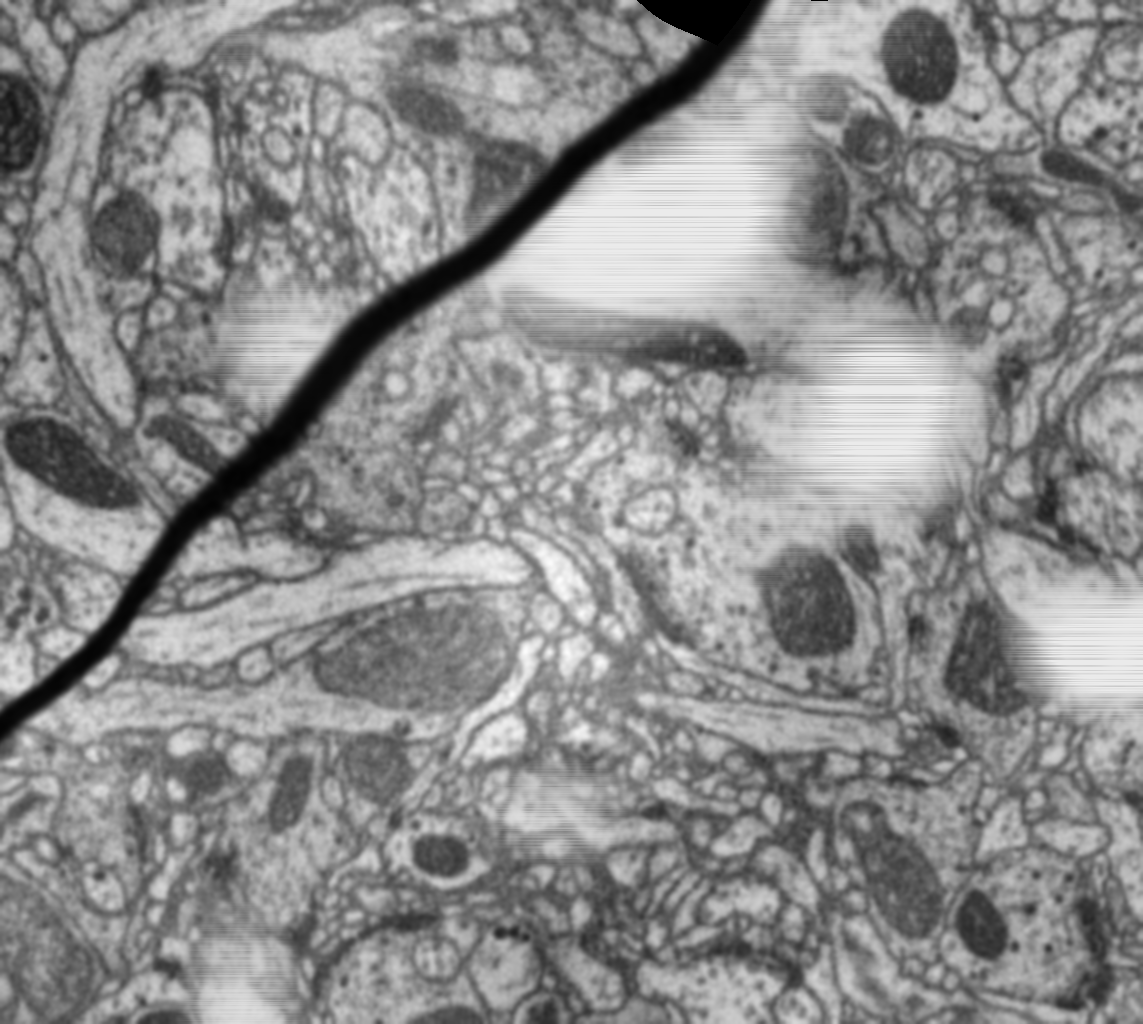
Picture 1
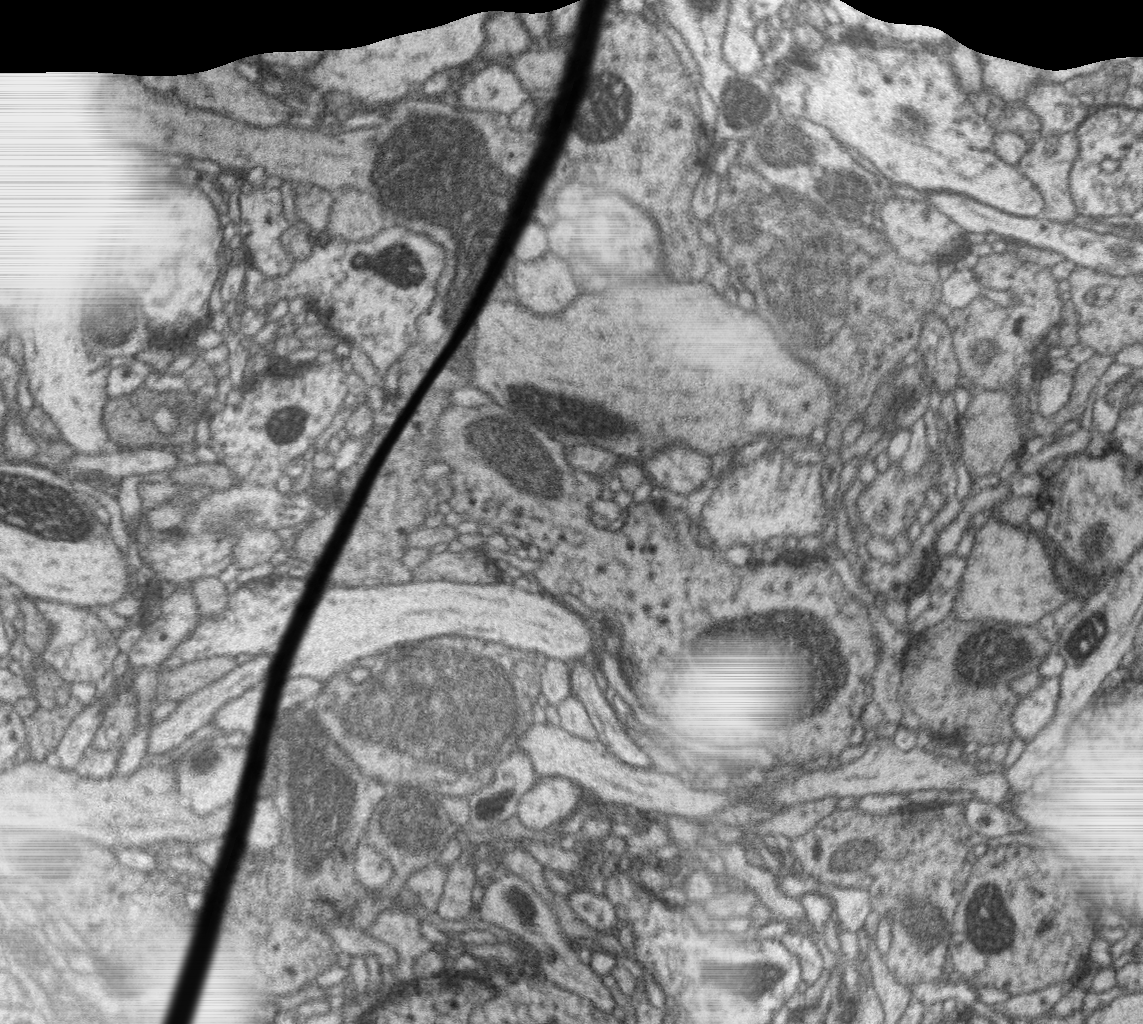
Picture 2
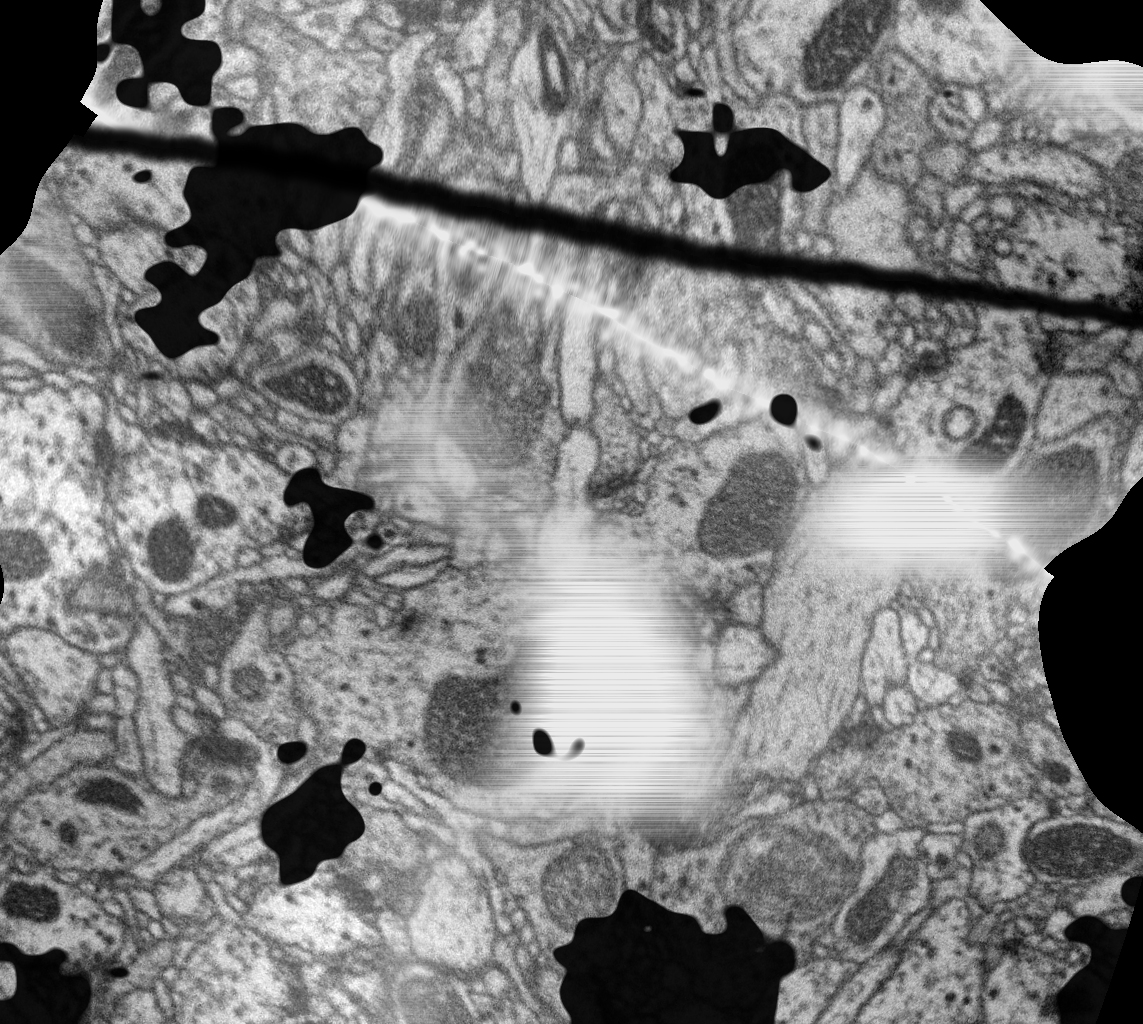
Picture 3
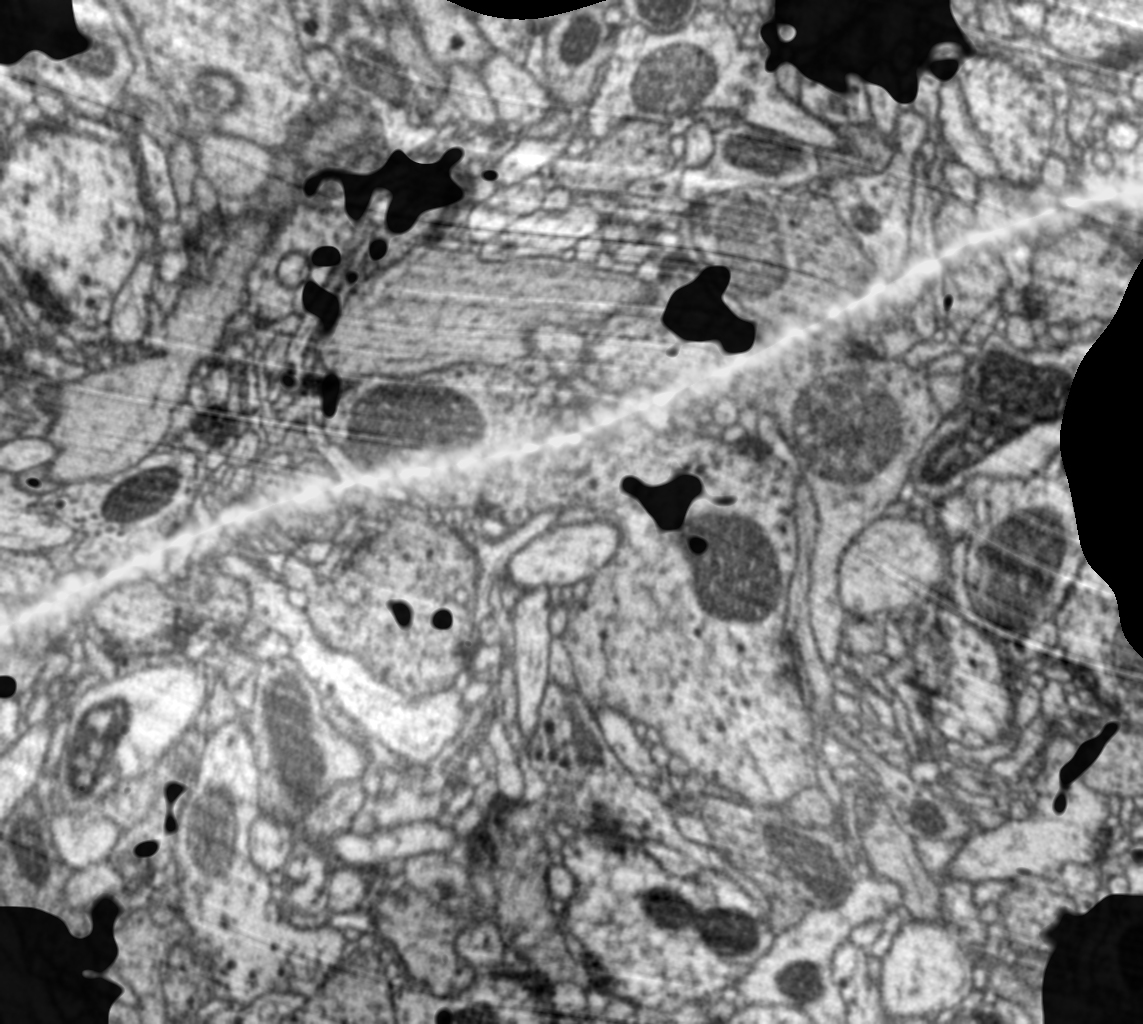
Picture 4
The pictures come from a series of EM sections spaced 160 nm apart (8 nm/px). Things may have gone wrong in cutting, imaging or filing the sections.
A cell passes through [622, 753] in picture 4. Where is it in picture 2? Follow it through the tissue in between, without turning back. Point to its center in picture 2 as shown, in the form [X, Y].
[612, 733]

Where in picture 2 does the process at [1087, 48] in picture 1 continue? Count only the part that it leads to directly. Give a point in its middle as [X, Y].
[1047, 163]

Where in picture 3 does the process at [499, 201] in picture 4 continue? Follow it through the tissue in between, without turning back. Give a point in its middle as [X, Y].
[932, 686]

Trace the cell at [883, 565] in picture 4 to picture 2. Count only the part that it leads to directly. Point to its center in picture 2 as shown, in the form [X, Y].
[1012, 583]

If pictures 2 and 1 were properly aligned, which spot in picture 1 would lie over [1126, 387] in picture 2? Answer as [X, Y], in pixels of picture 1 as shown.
[1097, 376]

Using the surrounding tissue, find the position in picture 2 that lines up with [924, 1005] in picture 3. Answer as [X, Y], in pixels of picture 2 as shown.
[921, 120]

